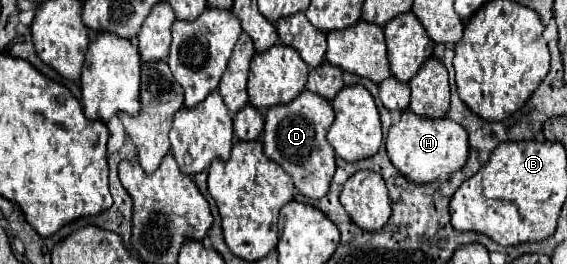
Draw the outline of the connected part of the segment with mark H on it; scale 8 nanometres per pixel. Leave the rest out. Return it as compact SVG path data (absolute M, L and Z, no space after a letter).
M404 111L398 121L392 123L386 139L386 149L392 165L412 183L426 185L462 169L468 161L468 135L450 117L422 119L410 111Z

